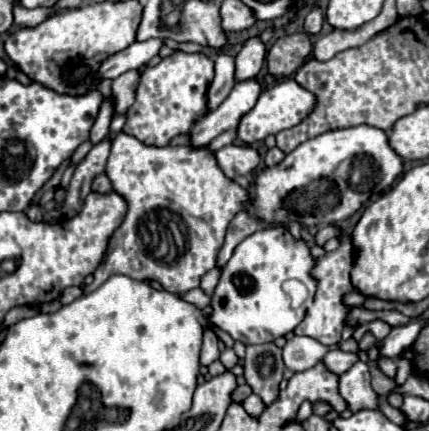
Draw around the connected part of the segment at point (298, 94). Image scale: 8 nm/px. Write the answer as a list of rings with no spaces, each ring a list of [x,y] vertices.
[[[285,78],[277,82],[275,86],[261,92],[257,106],[249,114],[245,114],[245,118],[241,118],[241,126],[237,128],[237,134],[247,144],[265,140],[269,134],[277,134],[281,130],[297,126],[313,112],[313,108],[315,108],[315,96],[309,90],[301,88],[293,78]]]

